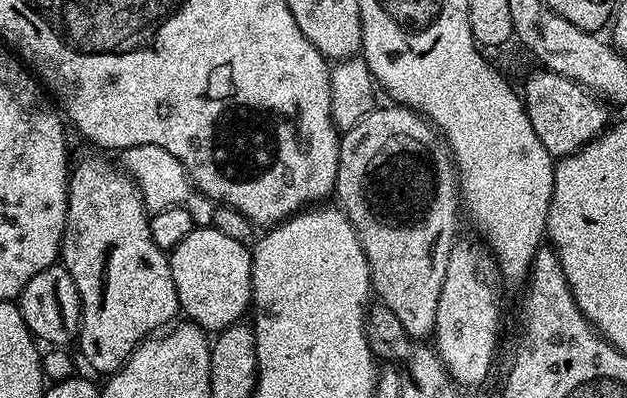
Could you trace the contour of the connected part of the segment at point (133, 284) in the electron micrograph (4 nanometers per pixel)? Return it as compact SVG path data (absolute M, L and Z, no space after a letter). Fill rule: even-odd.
M86 157L78 166L73 166L72 172L68 177L70 194L68 195L68 211L66 212L66 230L62 236L62 251L60 254L60 263L72 275L72 283L76 283L76 291L80 295L82 304L82 322L78 324L78 336L76 346L82 352L82 357L101 375L115 373L123 363L130 358L134 348L142 341L145 341L148 335L154 335L163 327L169 326L175 320L174 316L179 316L178 296L176 295L176 283L172 283L172 271L170 270L170 259L167 250L156 247L152 239L150 230L150 218L148 216L147 202L142 199L140 186L134 182L134 178L121 168L109 169L102 161L93 161L92 158Z

